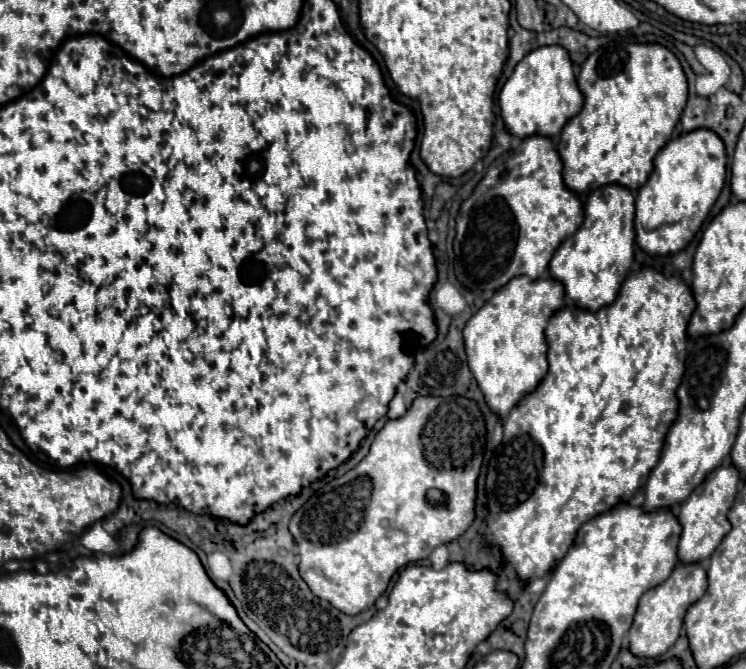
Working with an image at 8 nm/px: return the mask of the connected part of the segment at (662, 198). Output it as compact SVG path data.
M708 128L672 138L654 158L654 172L636 192L636 242L648 254L676 254L706 220L726 178L726 150Z

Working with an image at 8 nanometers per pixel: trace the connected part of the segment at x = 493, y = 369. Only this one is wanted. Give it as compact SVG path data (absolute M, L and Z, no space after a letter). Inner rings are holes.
M516 276L498 288L466 322L464 344L468 366L478 380L488 406L502 418L506 418L518 400L532 392L548 372L548 342L544 330L552 312L564 306L564 296L564 286L556 278L530 280L528 276Z

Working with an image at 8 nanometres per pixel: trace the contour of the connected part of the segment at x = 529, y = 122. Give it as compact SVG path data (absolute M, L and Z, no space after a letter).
M540 46L518 62L514 74L500 90L500 112L510 134L526 138L542 134L554 138L562 132L564 124L582 108L584 96L576 84L574 64L564 46Z

